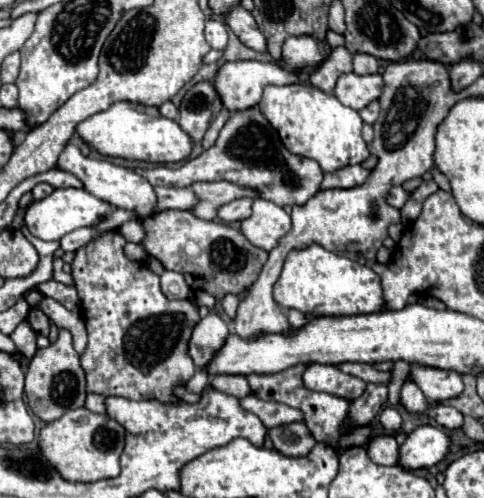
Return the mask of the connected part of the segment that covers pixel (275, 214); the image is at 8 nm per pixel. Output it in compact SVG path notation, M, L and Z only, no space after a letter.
M256 198L252 206L252 216L242 220L242 234L258 248L270 252L284 238L288 228L292 228L290 214L268 200Z

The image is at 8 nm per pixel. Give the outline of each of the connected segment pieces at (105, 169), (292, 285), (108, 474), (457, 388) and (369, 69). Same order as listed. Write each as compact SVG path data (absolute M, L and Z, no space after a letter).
M68 142L56 162L56 168L64 168L64 172L72 172L82 184L84 188L98 196L100 200L106 200L110 202L114 208L124 208L124 210L136 210L138 214L142 214L144 218L150 216L152 208L156 206L156 194L154 194L154 188L152 184L136 174L134 170L130 168L124 168L124 166L116 166L108 160L96 160L96 158L88 158L88 156L82 156L82 152L78 150L76 144Z
M312 244L304 250L294 250L288 254L280 280L274 286L274 300L282 308L294 308L294 310L300 310L302 314L314 314L314 316L350 316L350 314L370 314L370 312L386 310L380 276L370 266L360 266L356 260L328 252L318 244Z
M86 408L68 410L62 418L48 422L40 430L40 452L58 470L58 474L68 482L96 482L102 478L116 478L120 474L120 454L124 450L124 428L108 418L106 414L94 414Z
M414 364L410 370L410 378L424 392L424 396L428 396L430 402L444 402L456 398L464 390L462 376L454 370L440 370Z
M354 54L354 72L356 74L376 74L378 72L376 58L368 54Z

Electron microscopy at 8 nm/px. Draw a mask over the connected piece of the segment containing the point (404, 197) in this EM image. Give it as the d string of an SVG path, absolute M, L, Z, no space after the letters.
M394 186L390 196L388 196L388 204L394 208L402 208L410 198L410 192L406 192L402 186Z

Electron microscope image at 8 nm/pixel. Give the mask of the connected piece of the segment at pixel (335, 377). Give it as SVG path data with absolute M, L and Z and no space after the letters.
M310 364L304 372L304 386L314 392L326 392L344 400L356 400L364 392L366 382L340 372L336 366Z

